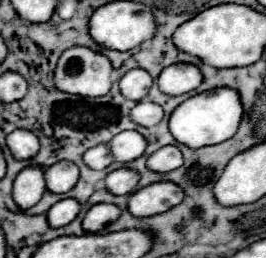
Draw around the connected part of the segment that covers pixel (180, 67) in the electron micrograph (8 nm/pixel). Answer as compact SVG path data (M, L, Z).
M171 64L167 66L159 78L159 90L167 96L179 96L179 94L187 94L191 90L195 90L201 84L203 76L199 72L197 66L193 64Z

